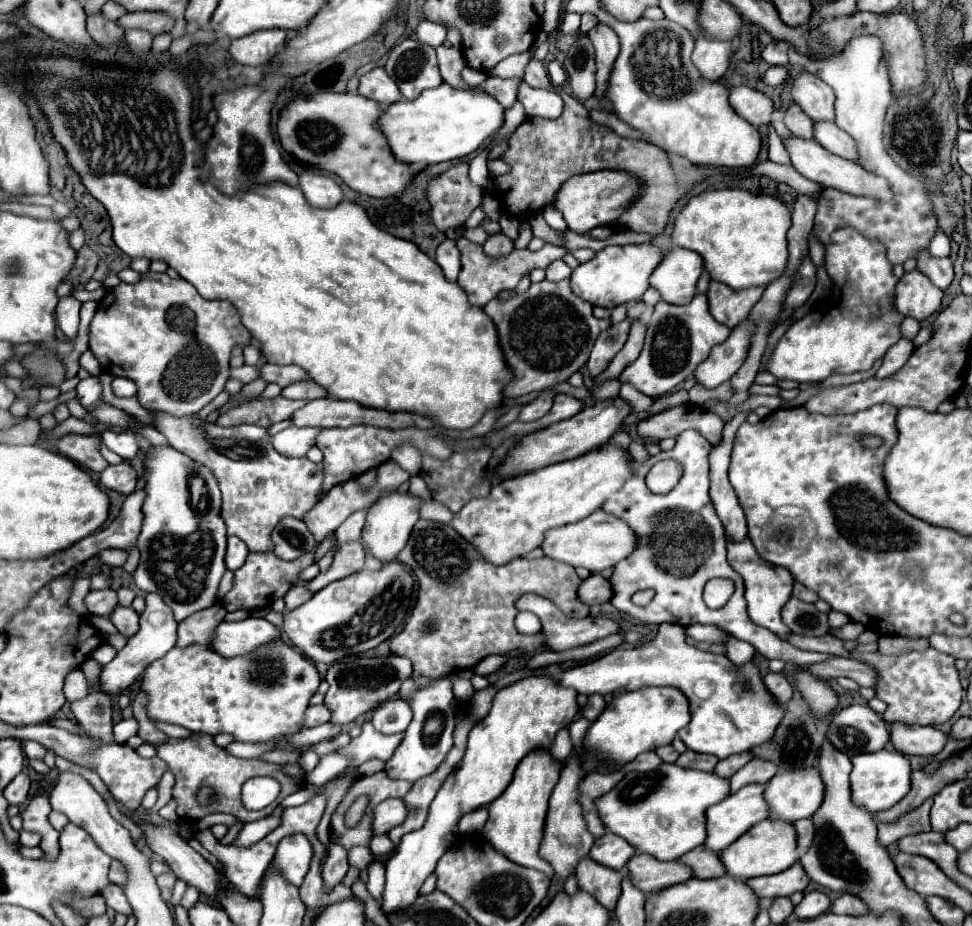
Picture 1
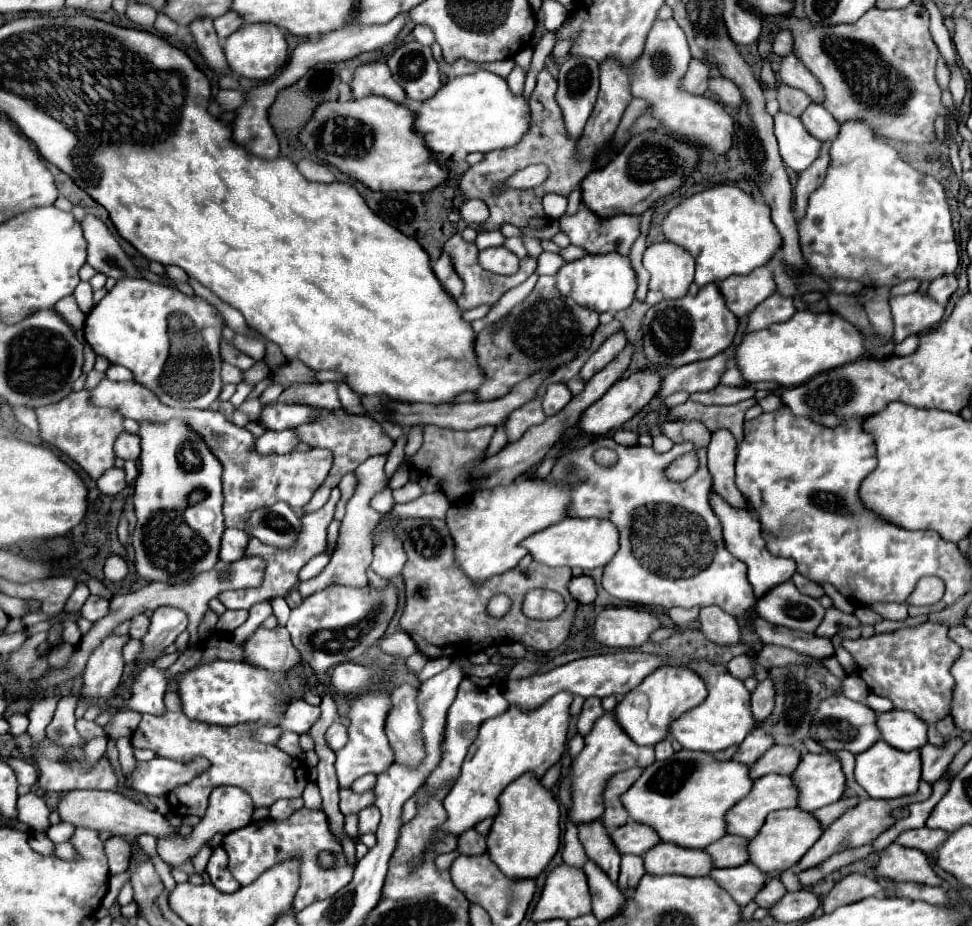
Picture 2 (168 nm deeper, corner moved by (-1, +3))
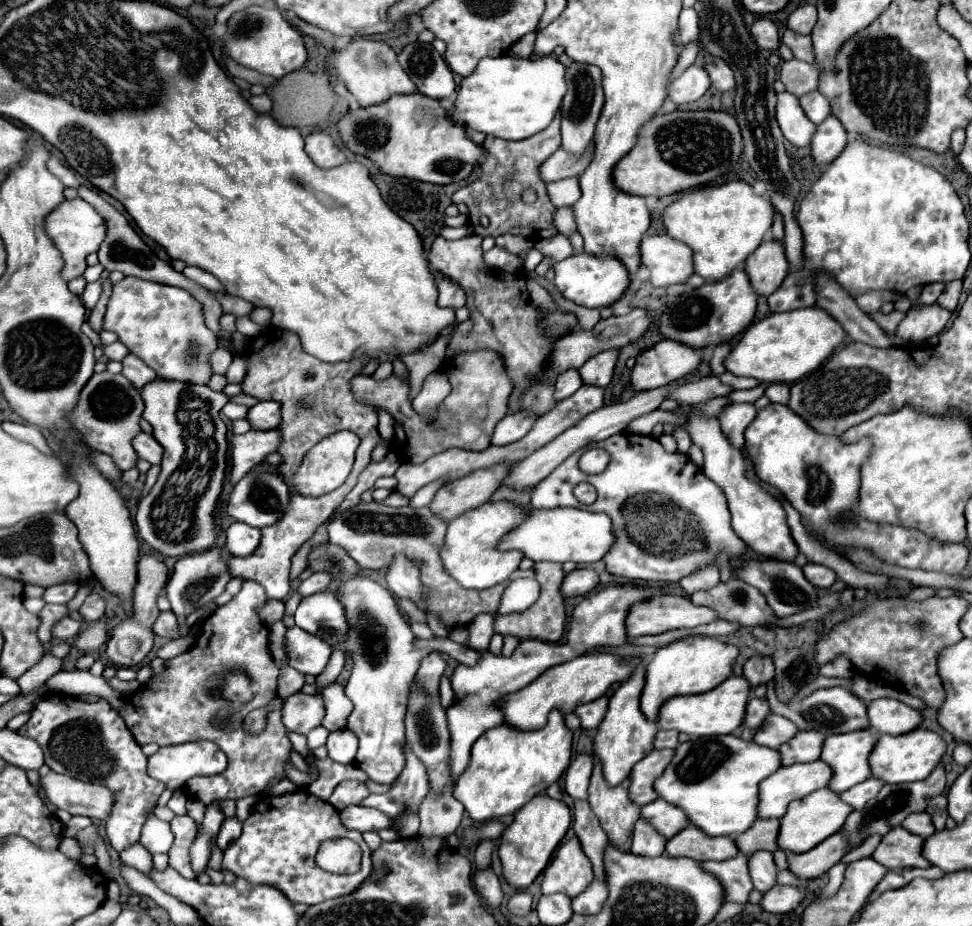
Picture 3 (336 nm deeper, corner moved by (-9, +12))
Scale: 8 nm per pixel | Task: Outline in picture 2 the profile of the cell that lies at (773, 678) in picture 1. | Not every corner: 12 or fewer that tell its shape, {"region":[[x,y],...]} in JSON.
{"region":[[770,678],[758,682],[752,692],[752,714],[762,722],[774,706]]}

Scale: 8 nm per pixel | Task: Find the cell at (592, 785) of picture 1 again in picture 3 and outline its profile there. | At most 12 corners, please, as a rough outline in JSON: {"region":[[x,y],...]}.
{"region":[[674,749],[648,753],[630,773],[630,799],[648,805],[658,799],[656,777]]}

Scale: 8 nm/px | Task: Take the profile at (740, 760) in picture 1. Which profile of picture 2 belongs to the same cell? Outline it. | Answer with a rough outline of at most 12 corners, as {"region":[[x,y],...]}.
{"region":[[760,728],[752,730],[732,760],[754,764],[772,738]]}

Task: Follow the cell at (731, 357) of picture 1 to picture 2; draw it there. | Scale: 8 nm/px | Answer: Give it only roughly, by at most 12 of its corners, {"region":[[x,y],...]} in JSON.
{"region":[[728,356],[672,370],[662,398],[678,390],[708,392],[720,384]]}

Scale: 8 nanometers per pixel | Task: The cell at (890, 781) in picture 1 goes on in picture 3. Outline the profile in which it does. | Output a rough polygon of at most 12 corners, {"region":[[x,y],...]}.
{"region":[[918,727],[880,735],[870,753],[884,783],[926,779],[944,739]]}

